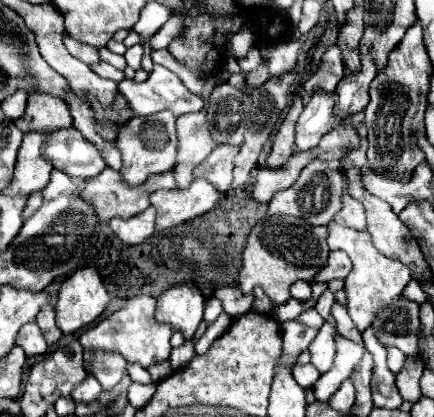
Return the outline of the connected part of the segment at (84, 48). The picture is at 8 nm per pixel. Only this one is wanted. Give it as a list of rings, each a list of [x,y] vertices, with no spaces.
[[[64,35],[63,43],[64,46],[66,46],[66,50],[68,50],[74,58],[78,58],[78,60],[82,60],[82,62],[86,62],[86,64],[96,64],[96,62],[100,62],[98,50],[96,50],[94,46],[88,46],[88,44],[78,42],[68,35]]]

